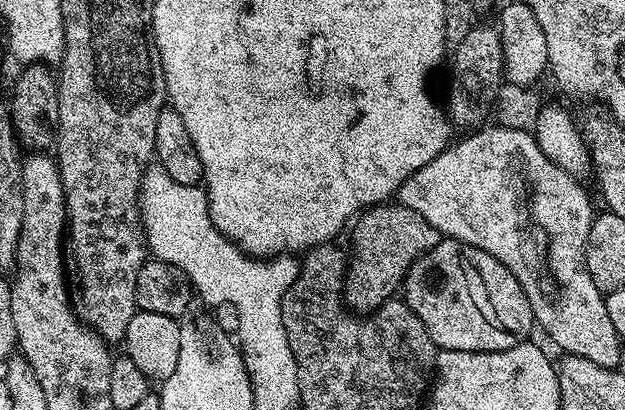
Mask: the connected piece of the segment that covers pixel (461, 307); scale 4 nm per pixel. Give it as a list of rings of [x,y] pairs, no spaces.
[[[439,238],[432,250],[411,265],[404,280],[404,298],[412,313],[424,321],[434,346],[443,351],[503,351],[527,342],[536,331],[532,307],[516,277],[496,257],[460,240]]]

